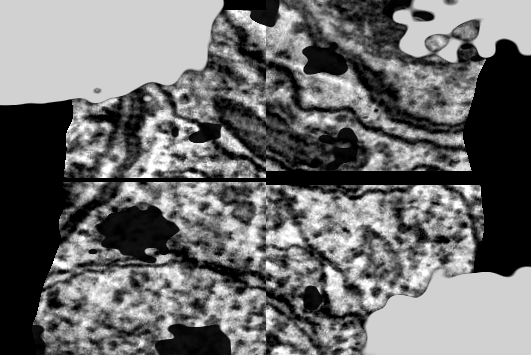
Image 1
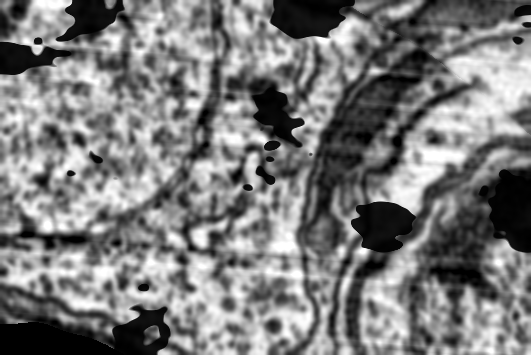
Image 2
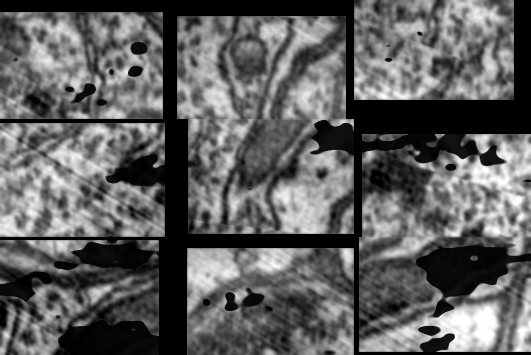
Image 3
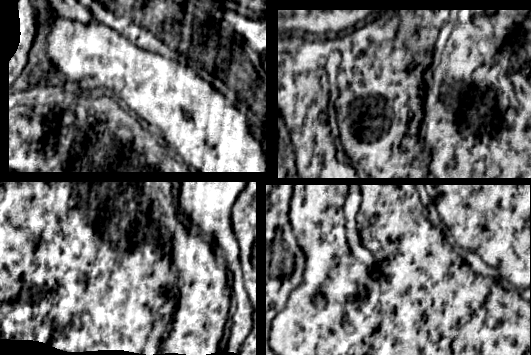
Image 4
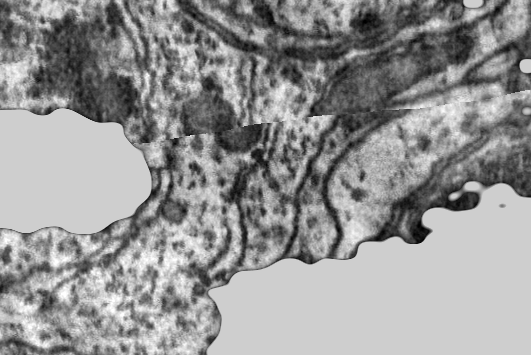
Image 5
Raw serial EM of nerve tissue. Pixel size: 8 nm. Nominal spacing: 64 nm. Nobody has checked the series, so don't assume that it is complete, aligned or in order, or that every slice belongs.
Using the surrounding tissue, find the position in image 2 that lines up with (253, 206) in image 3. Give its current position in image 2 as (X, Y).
(342, 185)

